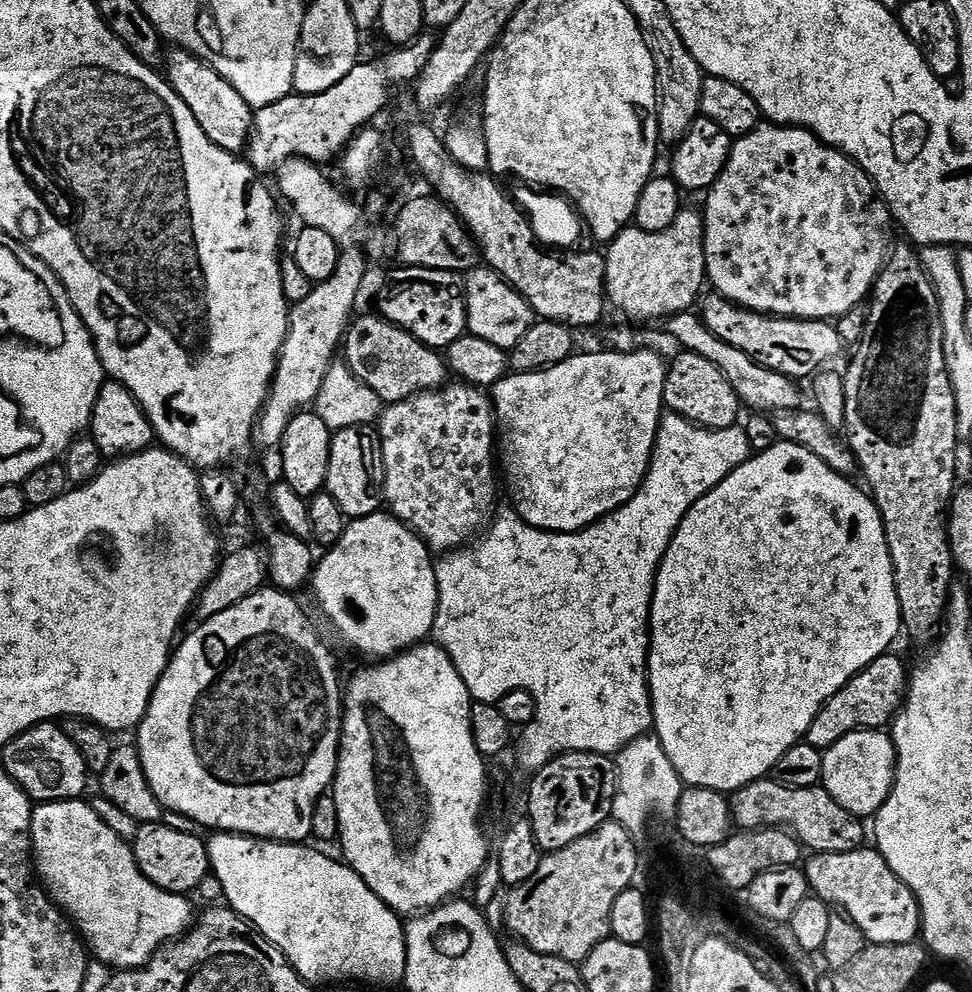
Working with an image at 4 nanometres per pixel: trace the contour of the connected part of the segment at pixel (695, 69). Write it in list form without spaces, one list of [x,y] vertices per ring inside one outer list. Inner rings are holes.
[[[664,26],[660,36],[649,35],[647,42],[656,71],[656,131],[663,143],[665,140],[672,146],[684,136],[697,116],[701,115],[700,95],[706,76],[686,50],[680,35],[670,26]]]

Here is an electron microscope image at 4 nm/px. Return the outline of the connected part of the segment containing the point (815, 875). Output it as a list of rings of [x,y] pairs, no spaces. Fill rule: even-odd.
[[[865,846],[842,854],[821,852],[809,855],[807,860],[802,871],[811,895],[833,909],[841,908],[856,923],[867,943],[911,944],[921,935],[920,907],[914,894],[890,870],[886,858],[875,847]]]

